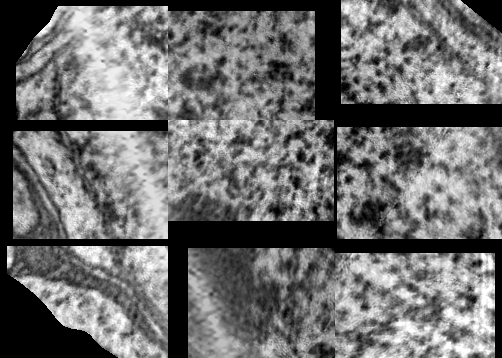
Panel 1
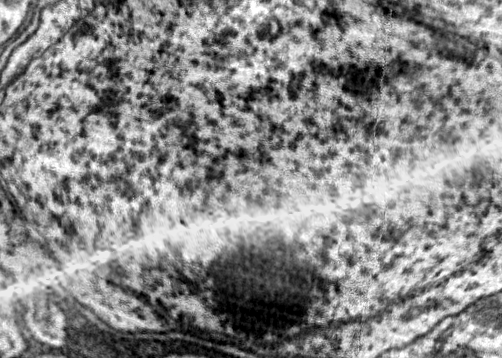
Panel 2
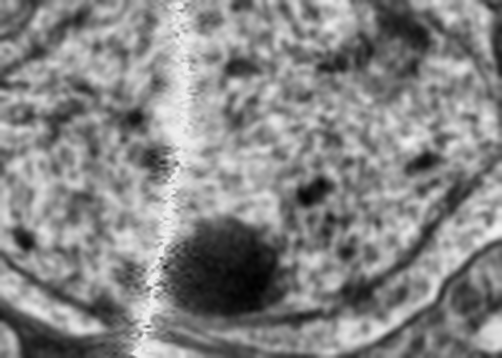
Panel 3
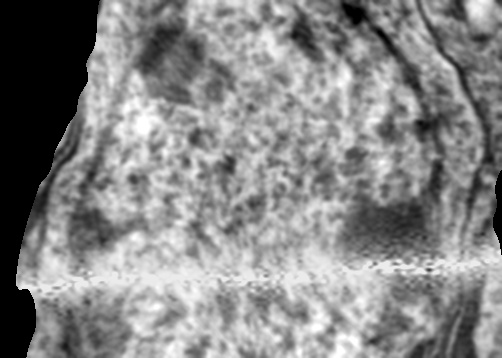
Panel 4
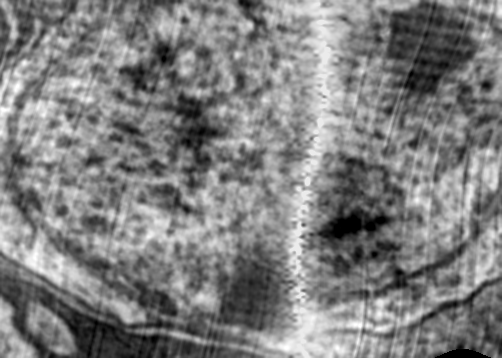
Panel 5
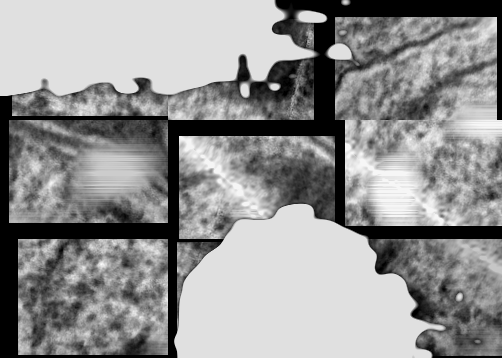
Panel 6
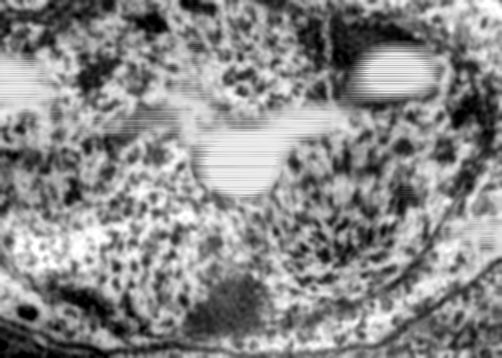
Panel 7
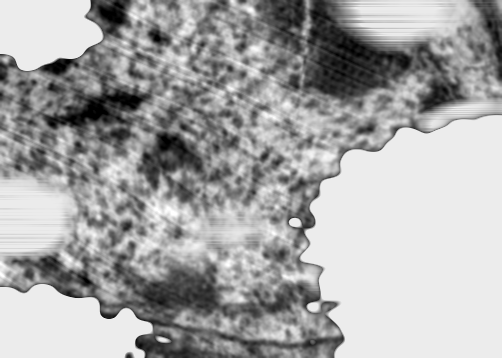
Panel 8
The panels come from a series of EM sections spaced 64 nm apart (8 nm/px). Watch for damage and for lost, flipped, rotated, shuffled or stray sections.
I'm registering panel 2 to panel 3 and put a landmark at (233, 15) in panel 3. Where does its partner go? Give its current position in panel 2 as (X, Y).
(244, 48)

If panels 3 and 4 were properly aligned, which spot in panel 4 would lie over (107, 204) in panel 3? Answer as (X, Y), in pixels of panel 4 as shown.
(307, 354)

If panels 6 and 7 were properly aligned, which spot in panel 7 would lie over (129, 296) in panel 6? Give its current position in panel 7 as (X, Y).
(402, 149)

